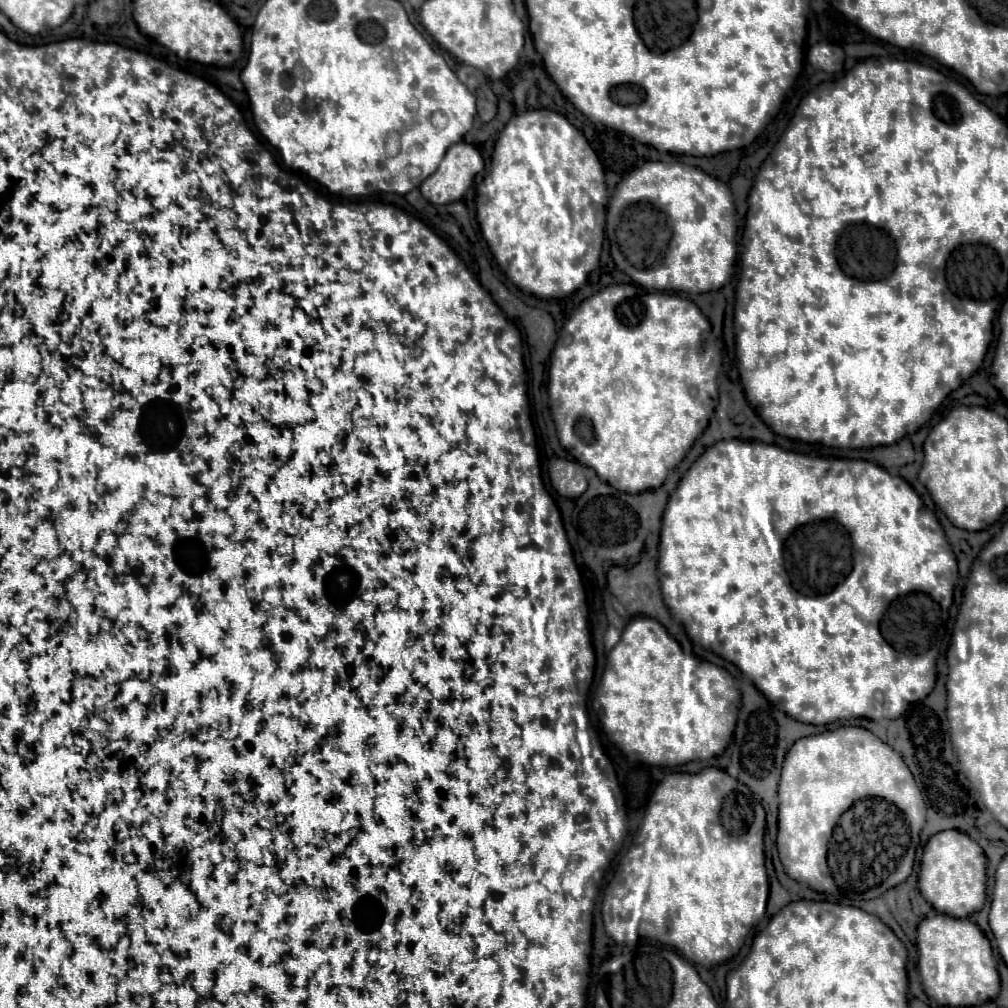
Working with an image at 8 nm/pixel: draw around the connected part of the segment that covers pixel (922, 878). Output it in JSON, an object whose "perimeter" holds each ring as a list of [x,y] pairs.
{"perimeter":[[[945,830],[929,838],[918,874],[918,888],[923,898],[941,914],[967,918],[981,910],[987,898],[987,860],[983,848],[959,830]]]}

